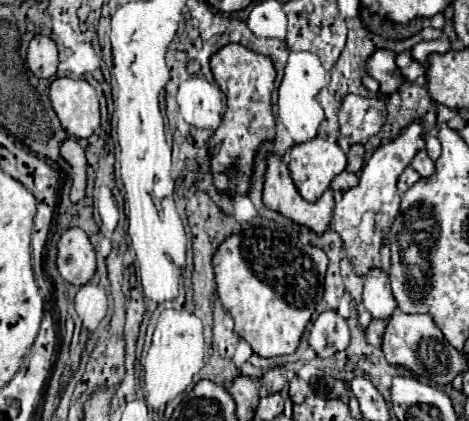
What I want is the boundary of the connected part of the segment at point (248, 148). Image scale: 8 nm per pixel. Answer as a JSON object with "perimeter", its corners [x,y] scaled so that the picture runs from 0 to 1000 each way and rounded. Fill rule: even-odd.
{"perimeter":[[[484,105],[450,138],[454,181],[484,233],[484,266],[475,295],[446,333],[450,409],[467,451],[497,461],[531,456],[531,423],[539,371],[557,337],[586,328],[586,280],[578,271],[578,219],[586,195],[586,157],[574,133],[557,133],[514,105]]]}

